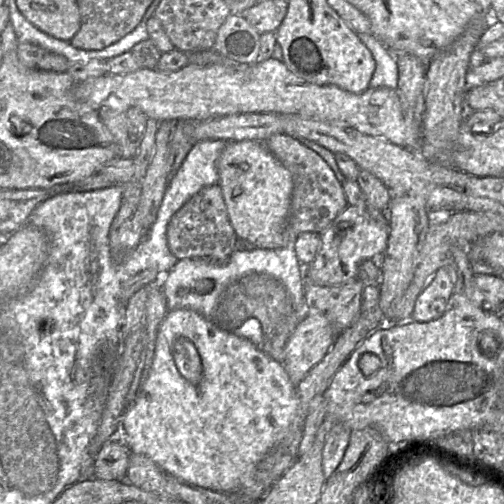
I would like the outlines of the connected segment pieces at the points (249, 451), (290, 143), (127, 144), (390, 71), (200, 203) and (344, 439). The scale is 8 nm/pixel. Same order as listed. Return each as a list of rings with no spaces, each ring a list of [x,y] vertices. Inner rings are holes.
[[[189,309],[167,311],[157,333],[154,358],[150,373],[143,383],[135,401],[124,412],[121,419],[122,438],[129,451],[151,458],[167,475],[194,486],[222,493],[238,493],[257,469],[261,461],[272,451],[287,430],[298,406],[295,386],[285,371],[283,364],[275,361],[258,349],[250,340],[226,332],[199,313]]]
[[[277,133],[264,141],[266,147],[290,172],[293,190],[289,213],[280,227],[282,237],[292,244],[303,232],[321,233],[348,206],[342,185],[326,161],[300,139]]]
[[[101,107],[98,113],[118,146],[119,157],[134,158],[138,153],[146,129],[147,116],[135,107],[128,107],[123,111]]]
[[[358,33],[358,36],[376,60],[376,69],[371,78],[370,87],[397,89],[399,69],[395,54],[372,34]]]
[[[219,184],[202,188],[172,216],[167,226],[168,247],[181,260],[201,258],[223,264],[238,248],[239,241],[230,223]]]
[[[337,422],[328,433],[322,451],[322,470],[326,480],[341,463],[350,441],[351,431],[347,425]]]

